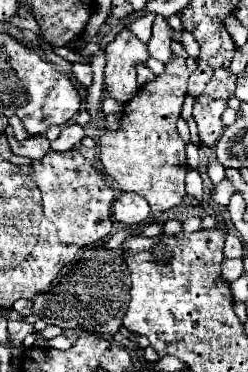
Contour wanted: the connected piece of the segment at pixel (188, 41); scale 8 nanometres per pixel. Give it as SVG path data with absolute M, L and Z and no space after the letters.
M181 31L181 35L183 35L183 43L181 43L181 45L185 47L187 55L197 61L197 59L199 59L199 43L197 43L197 41L193 39L193 35L187 33L187 31Z

